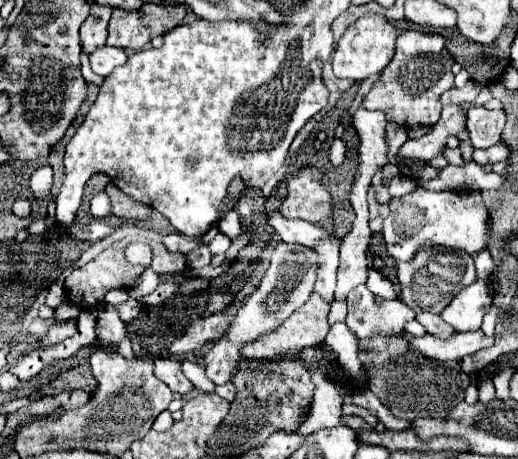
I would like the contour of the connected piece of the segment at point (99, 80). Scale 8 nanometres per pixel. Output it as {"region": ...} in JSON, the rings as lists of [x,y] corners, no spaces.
{"region":[[[88,53],[80,54],[80,69],[81,69],[82,76],[84,77],[85,81],[88,81],[88,83],[96,83],[96,85],[103,84],[104,78],[100,77],[99,75],[96,75],[91,70],[89,59],[88,59]]]}

